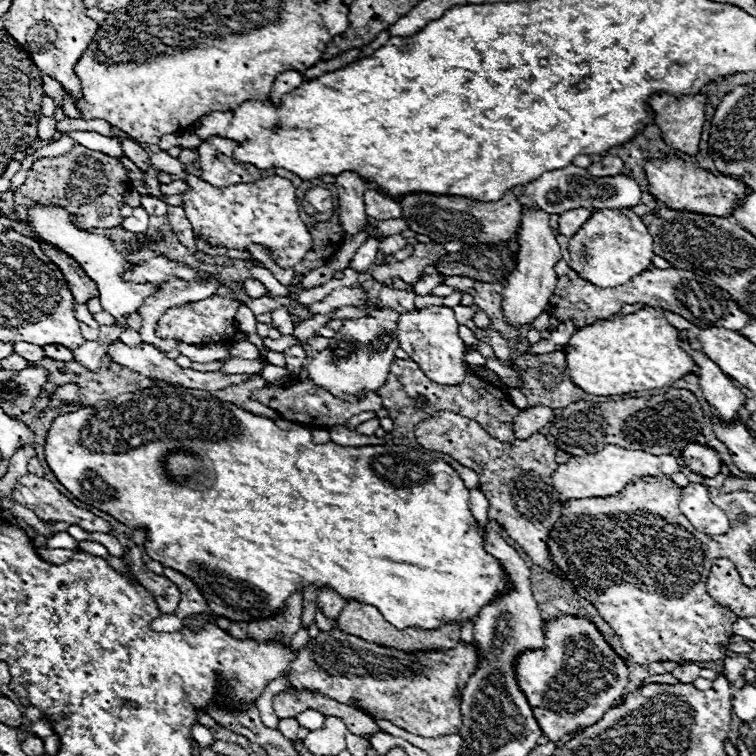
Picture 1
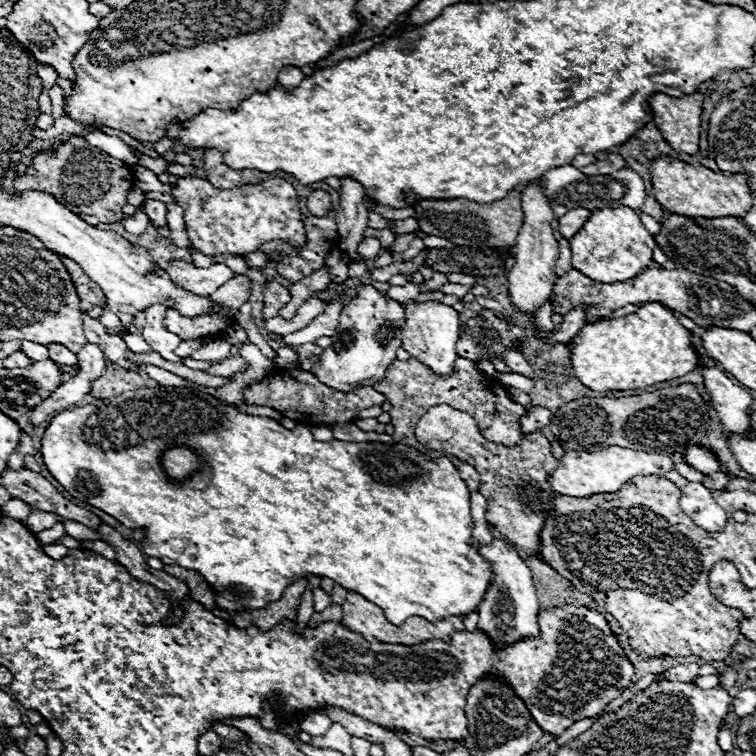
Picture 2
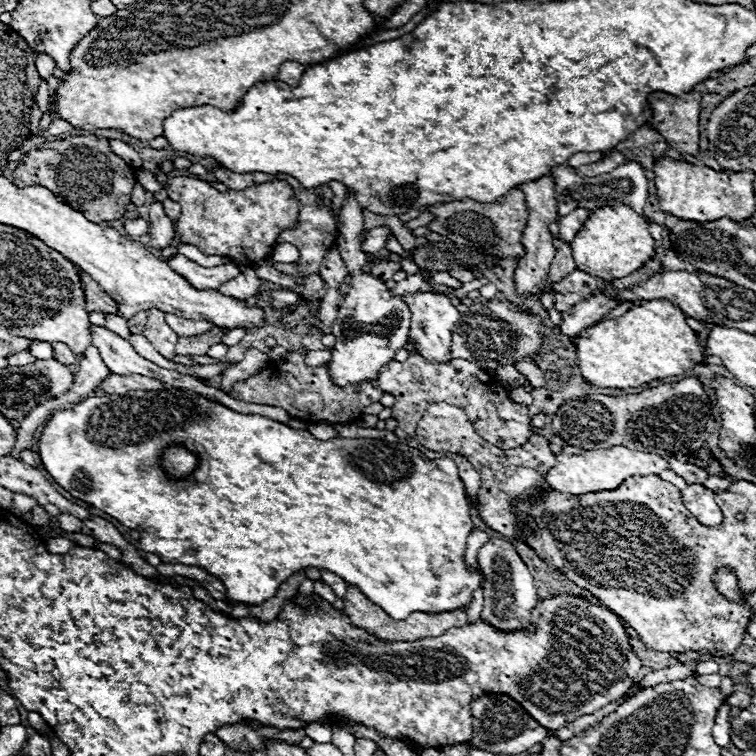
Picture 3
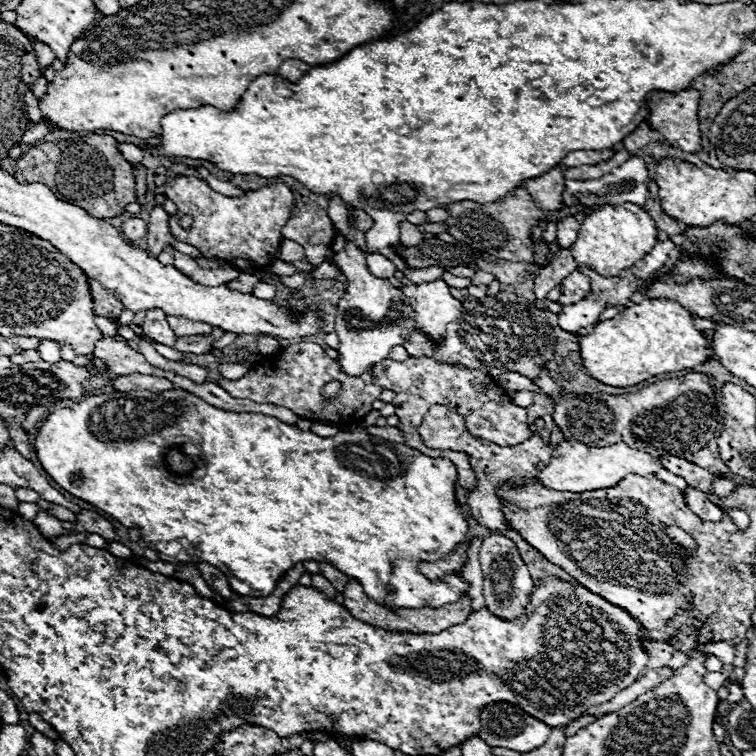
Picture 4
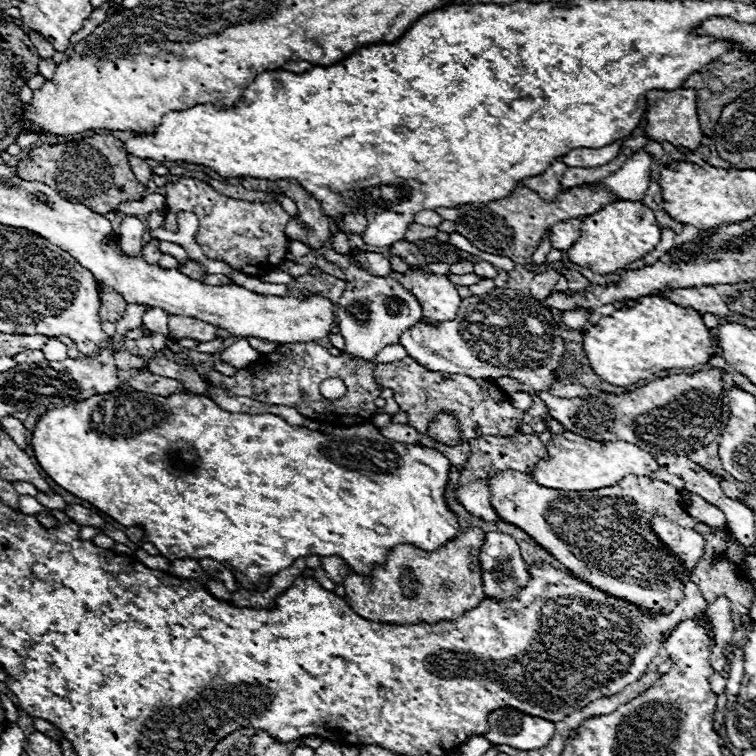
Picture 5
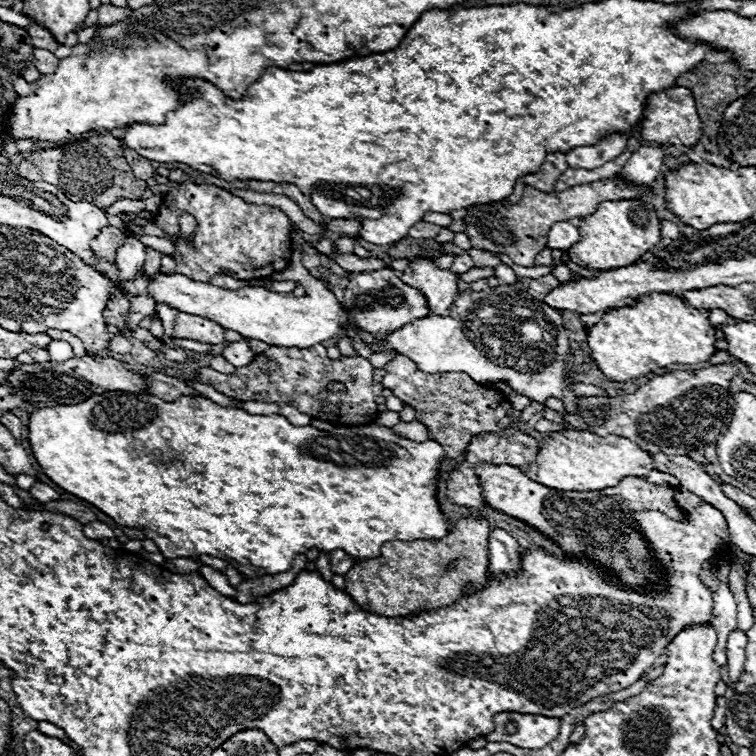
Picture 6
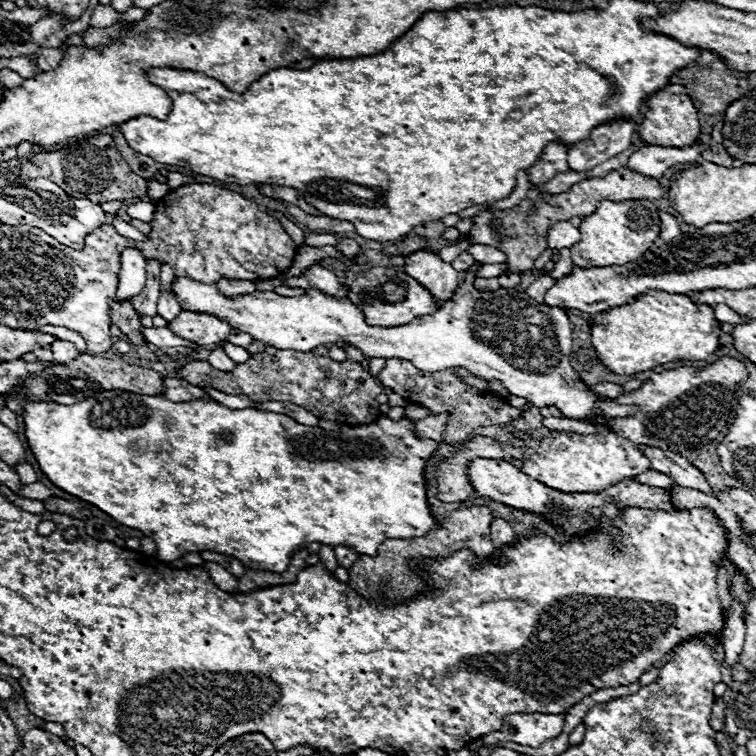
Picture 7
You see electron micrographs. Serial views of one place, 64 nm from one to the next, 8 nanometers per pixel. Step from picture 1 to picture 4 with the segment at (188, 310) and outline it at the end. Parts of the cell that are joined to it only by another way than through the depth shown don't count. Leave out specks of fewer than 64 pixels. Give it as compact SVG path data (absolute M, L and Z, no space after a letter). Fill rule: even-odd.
M240 272L240 276L232 282L228 282L230 288L236 288L240 292L252 292L254 284L260 282L260 276L256 272ZM168 316L166 320L176 336L208 336L212 332L212 326L204 322L194 322L178 316Z

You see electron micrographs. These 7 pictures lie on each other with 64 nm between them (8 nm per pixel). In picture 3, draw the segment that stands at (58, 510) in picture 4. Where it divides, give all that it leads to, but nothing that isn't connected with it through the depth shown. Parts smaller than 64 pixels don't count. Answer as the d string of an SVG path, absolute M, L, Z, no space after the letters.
M58 514L56 520L58 520L60 526L62 526L64 530L68 530L68 532L78 532L78 530L80 530L80 524L82 524L78 518L74 518L74 516L70 516L70 514Z

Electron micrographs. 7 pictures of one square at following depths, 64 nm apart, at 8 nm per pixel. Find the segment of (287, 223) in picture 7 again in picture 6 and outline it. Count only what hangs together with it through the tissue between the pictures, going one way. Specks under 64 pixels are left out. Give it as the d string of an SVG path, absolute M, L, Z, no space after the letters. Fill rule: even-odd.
M291 228L292 258L288 268L282 272L275 272L269 277L271 280L294 280L305 288L306 296L290 296L290 294L278 294L264 288L244 288L244 290L222 290L208 282L196 282L182 274L158 274L152 282L148 282L148 276L140 276L138 280L132 280L126 284L126 296L138 296L142 292L154 294L156 302L166 302L172 308L178 308L186 314L196 314L210 318L224 326L226 330L240 332L246 338L262 340L270 346L280 348L310 348L316 344L322 344L330 338L344 336L344 324L348 322L348 310L336 300L336 296L316 278L312 278L309 270L302 265L302 248L305 243L303 233ZM496 286L484 292L466 290L458 294L448 316L418 318L418 322L388 334L384 344L364 330L356 334L362 342L370 344L374 352L392 350L402 354L416 362L426 374L466 372L482 384L506 382L512 392L532 402L544 404L546 398L558 398L566 402L566 412L572 414L578 410L580 396L572 392L572 384L566 378L564 356L570 350L570 338L564 328L564 318L556 308L532 298L524 290L512 286Z

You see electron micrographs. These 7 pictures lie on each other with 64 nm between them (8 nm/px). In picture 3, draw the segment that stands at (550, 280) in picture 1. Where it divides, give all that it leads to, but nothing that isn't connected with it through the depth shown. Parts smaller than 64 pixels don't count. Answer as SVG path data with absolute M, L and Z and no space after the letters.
M546 174L546 178L538 178L534 182L526 182L520 186L520 190L526 196L526 204L530 208L530 216L528 216L528 226L526 232L522 234L522 244L526 248L526 256L518 260L518 268L516 268L516 290L520 294L542 294L542 282L546 278L546 272L550 268L550 262L556 256L556 248L552 246L552 236L548 226L558 220L558 210L556 210L556 192L554 192L556 184L554 184L554 176Z

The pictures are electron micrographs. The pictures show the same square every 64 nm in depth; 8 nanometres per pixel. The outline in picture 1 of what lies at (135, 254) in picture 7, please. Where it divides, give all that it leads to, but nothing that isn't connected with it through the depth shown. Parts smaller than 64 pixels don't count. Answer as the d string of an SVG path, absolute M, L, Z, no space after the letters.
M140 206L140 208L134 208L134 212L132 212L132 216L128 216L128 218L124 218L124 222L122 222L122 228L124 230L128 230L128 232L134 232L134 234L142 234L142 232L146 232L148 230L148 212Z

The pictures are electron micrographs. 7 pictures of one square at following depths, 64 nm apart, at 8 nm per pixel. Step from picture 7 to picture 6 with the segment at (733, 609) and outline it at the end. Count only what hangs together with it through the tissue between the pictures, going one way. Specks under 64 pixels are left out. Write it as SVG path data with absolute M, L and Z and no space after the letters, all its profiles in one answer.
M734 628L726 644L726 656L728 656L726 666L728 666L731 688L738 683L744 666L744 648L746 648L746 632L742 632L740 628Z

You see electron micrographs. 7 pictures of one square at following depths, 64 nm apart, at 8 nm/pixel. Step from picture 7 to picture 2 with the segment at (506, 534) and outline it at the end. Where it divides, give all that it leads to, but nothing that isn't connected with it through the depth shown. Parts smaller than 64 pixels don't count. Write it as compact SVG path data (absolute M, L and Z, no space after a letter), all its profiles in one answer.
M494 538L490 544L480 548L480 554L490 562L492 568L492 578L490 586L484 594L482 604L478 606L478 628L484 630L494 642L498 644L512 644L516 640L528 638L528 636L540 636L538 630L538 598L532 582L532 572L524 564L524 560L518 556L516 548L508 542L502 542Z

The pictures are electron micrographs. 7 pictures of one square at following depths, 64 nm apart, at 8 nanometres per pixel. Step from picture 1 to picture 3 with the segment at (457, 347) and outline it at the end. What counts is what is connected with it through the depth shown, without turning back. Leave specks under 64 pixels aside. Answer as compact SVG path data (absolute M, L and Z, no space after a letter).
M416 292L404 296L410 312L412 312L412 324L410 324L410 340L416 340L420 344L420 352L424 358L434 362L448 362L450 360L450 332L452 326L458 324L460 312L452 304L452 300L442 292Z

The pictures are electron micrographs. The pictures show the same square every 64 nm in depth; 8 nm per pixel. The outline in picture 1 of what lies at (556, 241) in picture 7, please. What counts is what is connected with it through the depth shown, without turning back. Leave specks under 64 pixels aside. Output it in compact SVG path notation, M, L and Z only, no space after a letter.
M574 208L566 214L560 214L560 226L558 226L558 232L566 238L570 238L572 234L576 234L576 230L580 230L580 226L592 216L592 210L588 208Z

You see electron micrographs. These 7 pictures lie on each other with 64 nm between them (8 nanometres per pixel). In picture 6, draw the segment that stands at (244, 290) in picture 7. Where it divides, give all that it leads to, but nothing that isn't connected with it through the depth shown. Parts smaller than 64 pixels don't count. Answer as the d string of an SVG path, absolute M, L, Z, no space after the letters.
M214 276L210 282L216 284L216 286L220 286L220 288L224 288L224 290L242 290L242 288L248 286L246 282L234 280L234 278L230 278L230 276Z

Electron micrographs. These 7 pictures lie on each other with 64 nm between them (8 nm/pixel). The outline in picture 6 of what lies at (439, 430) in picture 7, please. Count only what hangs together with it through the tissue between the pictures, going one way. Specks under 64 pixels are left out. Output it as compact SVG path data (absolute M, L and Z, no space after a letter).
M398 422L394 426L394 430L410 440L416 440L416 442L426 442L428 440L428 428L422 426L420 422Z

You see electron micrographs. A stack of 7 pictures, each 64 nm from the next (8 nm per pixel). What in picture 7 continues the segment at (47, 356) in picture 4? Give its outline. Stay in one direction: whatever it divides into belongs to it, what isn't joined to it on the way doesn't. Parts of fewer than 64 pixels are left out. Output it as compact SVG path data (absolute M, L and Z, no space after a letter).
M56 340L56 342L52 344L52 354L54 354L54 360L68 362L68 360L78 358L80 352L76 350L76 346L74 346L72 342L68 342L68 340Z

